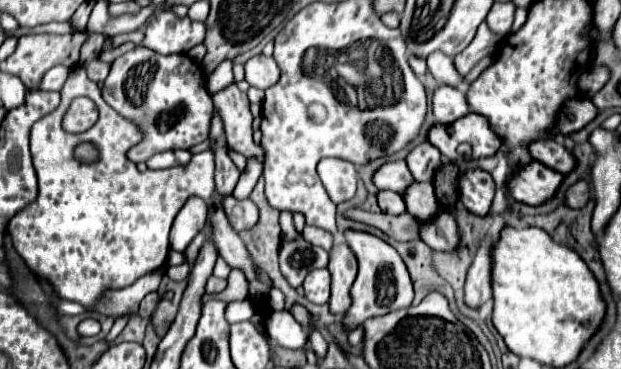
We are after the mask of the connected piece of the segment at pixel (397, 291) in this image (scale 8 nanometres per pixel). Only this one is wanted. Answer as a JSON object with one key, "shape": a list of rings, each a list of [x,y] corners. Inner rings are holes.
{"shape":[[[347,231],[345,239],[347,239],[347,245],[353,249],[353,253],[357,255],[359,273],[357,273],[357,279],[351,289],[351,307],[347,309],[347,315],[343,315],[343,321],[341,321],[343,327],[347,331],[351,331],[353,327],[359,327],[369,317],[379,317],[379,315],[409,307],[413,301],[413,285],[411,285],[411,277],[399,257],[399,253],[389,243],[385,243],[383,239],[369,235],[369,233]],[[383,273],[387,273],[387,277],[391,279],[391,283],[387,287],[383,283],[379,283],[379,277]]]}

